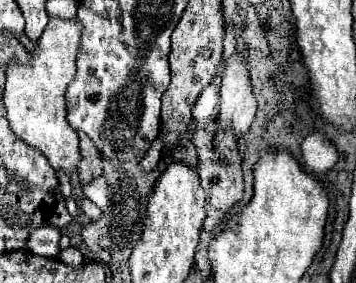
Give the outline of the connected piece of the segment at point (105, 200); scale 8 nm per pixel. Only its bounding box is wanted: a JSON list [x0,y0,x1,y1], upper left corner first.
[84,176,112,210]

